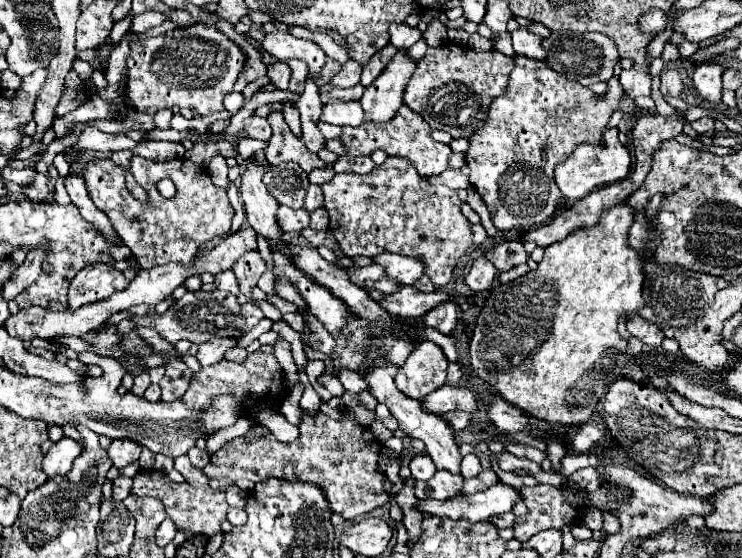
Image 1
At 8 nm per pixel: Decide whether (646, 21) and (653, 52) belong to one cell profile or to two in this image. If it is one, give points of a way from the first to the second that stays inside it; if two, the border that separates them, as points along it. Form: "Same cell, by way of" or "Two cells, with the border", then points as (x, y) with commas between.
Two cells, with the border (652, 36), (664, 31), (664, 28), (670, 23)

